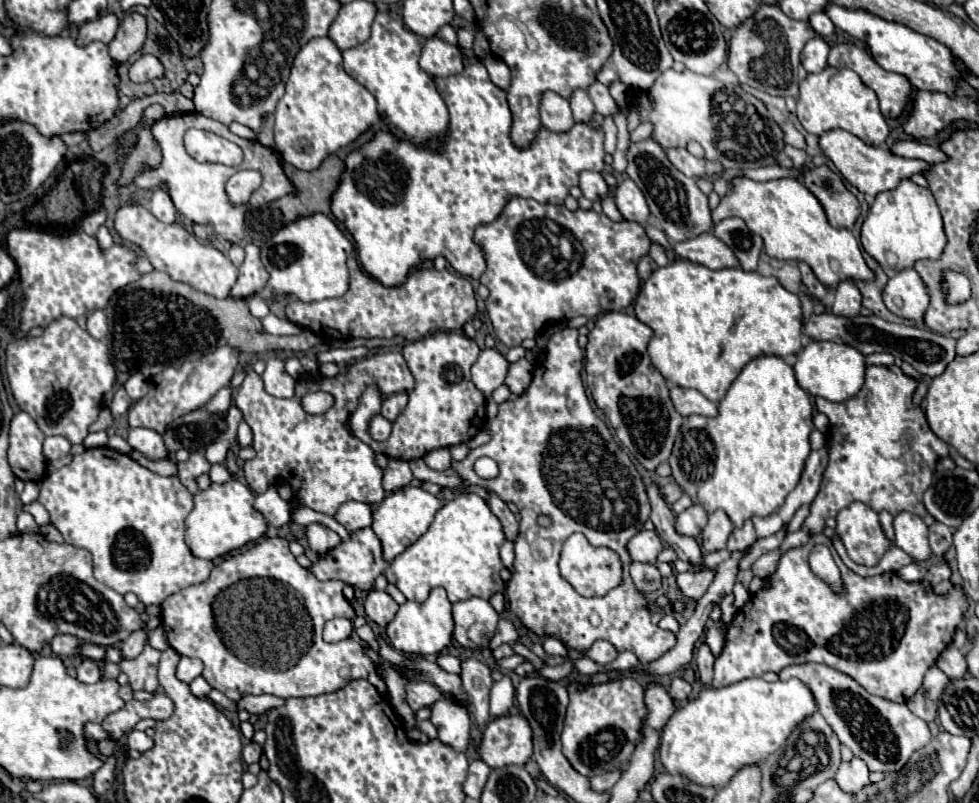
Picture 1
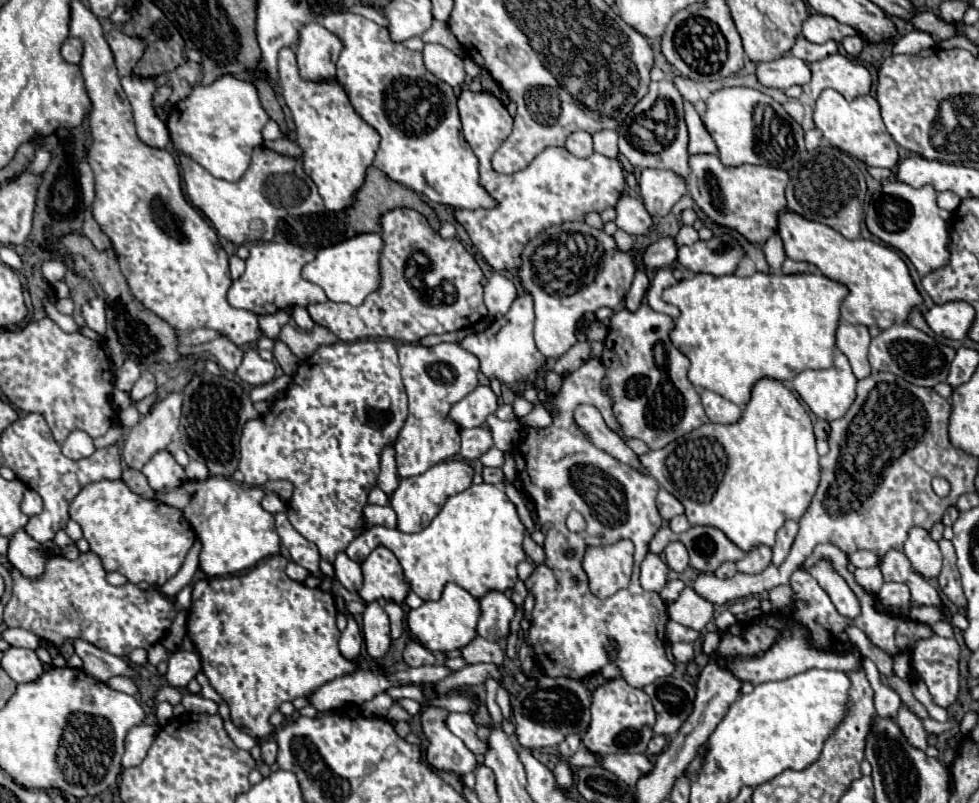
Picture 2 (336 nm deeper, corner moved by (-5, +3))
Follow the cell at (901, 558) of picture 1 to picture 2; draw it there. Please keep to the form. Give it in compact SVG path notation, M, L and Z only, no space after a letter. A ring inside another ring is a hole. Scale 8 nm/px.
M853 552L847 556L849 564L853 564L855 568L869 568L869 566L875 566L875 556L869 554L869 552Z

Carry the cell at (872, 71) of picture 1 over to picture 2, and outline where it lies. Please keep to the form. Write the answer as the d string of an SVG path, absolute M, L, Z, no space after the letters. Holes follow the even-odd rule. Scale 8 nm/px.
M835 54L819 62L809 62L811 82L805 86L805 92L811 100L817 100L821 90L833 88L845 100L853 100L857 96L869 94L871 76L865 66L853 64L849 58Z

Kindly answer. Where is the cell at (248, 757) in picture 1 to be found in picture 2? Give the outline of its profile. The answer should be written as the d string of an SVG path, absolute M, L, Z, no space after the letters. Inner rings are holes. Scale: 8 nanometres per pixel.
M267 738L259 746L261 746L261 760L271 766L277 758L277 742L273 738Z

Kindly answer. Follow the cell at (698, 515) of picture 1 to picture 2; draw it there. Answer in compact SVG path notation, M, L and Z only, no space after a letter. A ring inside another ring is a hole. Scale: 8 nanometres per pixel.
M671 542L665 548L665 562L671 570L675 572L683 572L689 566L689 554L687 548L681 542Z

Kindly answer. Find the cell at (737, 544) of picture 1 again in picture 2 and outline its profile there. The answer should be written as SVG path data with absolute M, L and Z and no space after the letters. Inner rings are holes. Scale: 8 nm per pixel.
M759 546L745 554L743 560L737 562L737 570L743 574L759 574L771 564L771 550L767 546Z

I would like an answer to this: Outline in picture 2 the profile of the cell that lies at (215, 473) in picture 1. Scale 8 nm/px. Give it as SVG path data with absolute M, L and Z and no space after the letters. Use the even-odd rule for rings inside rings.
M189 462L185 466L185 474L189 480L207 480L209 478L209 470L201 462Z

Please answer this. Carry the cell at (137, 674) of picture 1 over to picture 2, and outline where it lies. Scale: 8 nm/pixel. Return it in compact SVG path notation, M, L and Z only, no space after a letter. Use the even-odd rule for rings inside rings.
M161 702L155 708L155 718L157 718L157 726L165 726L171 718L173 718L173 706L169 702Z

